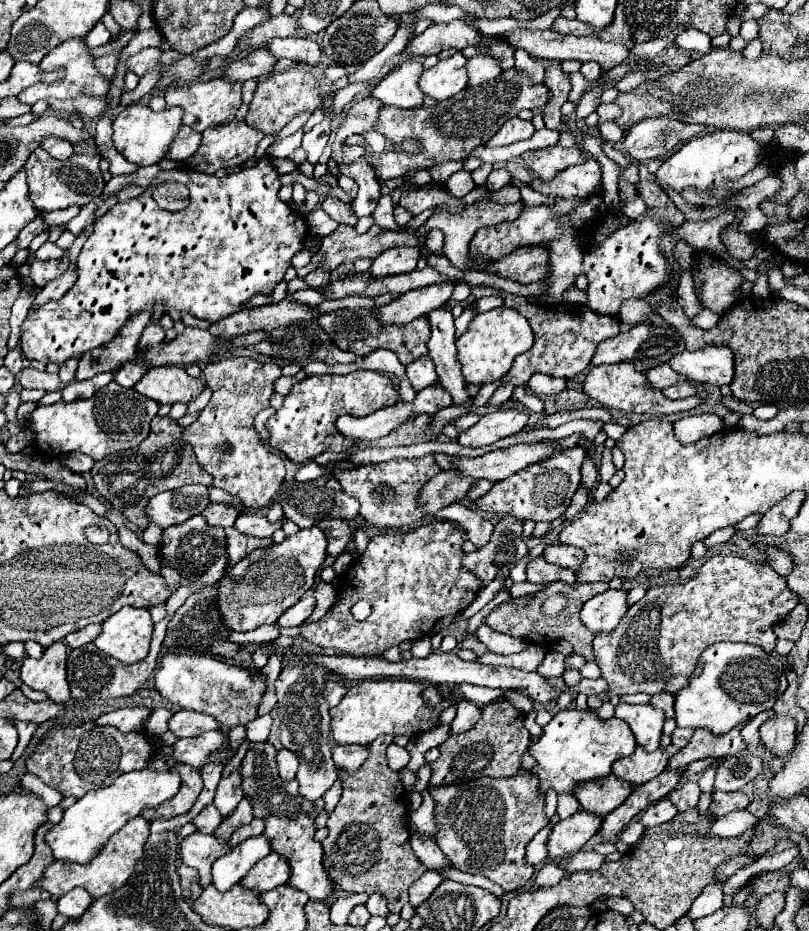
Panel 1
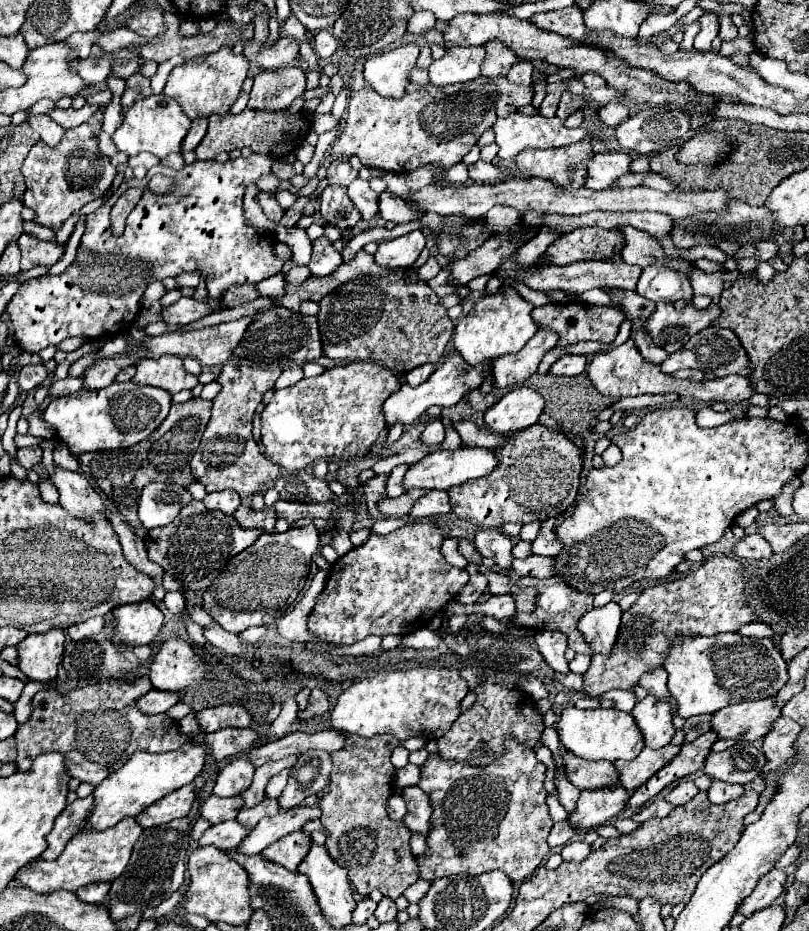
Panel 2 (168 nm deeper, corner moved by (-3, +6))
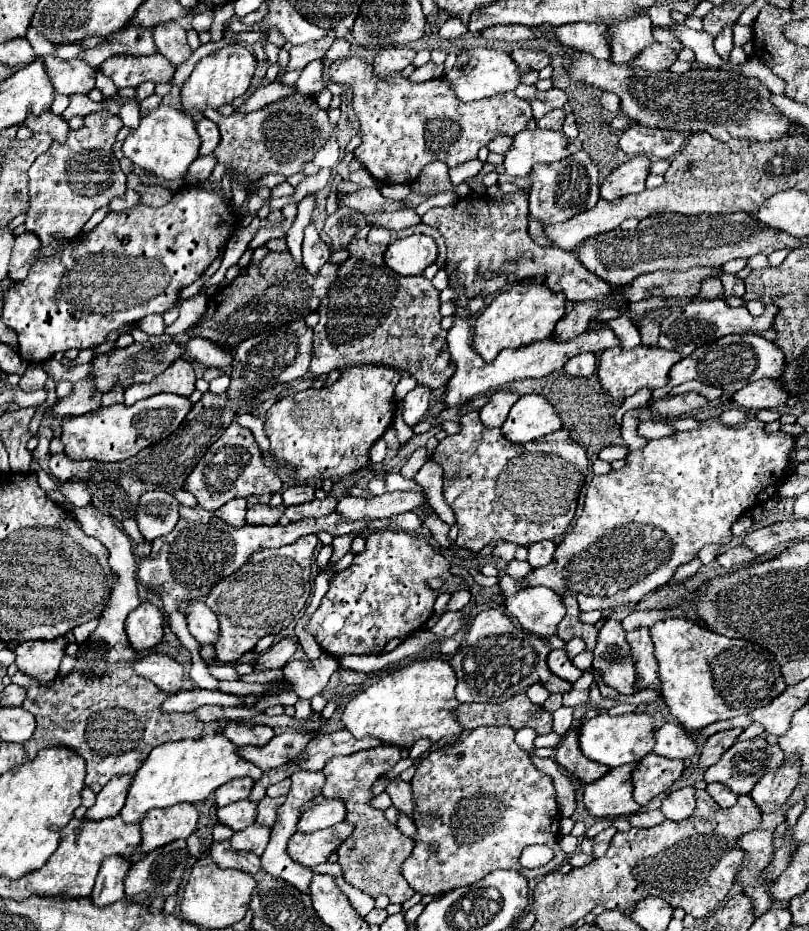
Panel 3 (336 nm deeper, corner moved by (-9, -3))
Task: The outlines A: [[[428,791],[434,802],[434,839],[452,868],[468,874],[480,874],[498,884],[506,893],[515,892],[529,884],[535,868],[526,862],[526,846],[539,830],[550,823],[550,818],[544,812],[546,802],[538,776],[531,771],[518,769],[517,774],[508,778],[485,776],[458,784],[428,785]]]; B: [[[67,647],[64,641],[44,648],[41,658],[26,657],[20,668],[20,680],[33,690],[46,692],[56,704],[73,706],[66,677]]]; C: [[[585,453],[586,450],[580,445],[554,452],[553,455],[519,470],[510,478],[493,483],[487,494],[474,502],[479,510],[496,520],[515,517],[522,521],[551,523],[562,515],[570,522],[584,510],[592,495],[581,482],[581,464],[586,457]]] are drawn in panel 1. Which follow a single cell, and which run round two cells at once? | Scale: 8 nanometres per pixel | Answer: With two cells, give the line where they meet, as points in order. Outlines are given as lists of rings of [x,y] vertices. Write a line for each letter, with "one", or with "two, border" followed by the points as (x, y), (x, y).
A: one
B: one
C: two, border (581, 482), (576, 487), (571, 496), (570, 503), (562, 515)

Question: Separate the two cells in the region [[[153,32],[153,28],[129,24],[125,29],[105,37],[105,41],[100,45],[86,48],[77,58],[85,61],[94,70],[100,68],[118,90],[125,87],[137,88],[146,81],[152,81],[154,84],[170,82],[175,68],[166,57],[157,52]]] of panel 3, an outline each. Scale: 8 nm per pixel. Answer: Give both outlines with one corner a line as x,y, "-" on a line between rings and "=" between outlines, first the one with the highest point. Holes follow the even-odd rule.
129,24
125,29
105,37
105,41
102,41
100,45
90,49
86,48
77,58
96,70
109,57
118,55
149,56
157,53
153,32
153,28
=
158,52
149,56
109,57
99,68
118,90
125,87
137,88
146,81
152,81
154,84
167,83
172,80
175,71
170,61

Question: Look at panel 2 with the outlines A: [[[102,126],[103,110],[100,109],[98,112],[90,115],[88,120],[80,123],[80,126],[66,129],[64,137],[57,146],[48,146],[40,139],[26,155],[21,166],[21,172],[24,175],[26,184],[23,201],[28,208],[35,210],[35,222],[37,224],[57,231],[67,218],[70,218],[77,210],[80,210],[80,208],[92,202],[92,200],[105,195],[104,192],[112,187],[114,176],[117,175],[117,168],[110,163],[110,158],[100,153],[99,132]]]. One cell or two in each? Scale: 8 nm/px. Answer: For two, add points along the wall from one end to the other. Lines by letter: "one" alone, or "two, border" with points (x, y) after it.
A: one

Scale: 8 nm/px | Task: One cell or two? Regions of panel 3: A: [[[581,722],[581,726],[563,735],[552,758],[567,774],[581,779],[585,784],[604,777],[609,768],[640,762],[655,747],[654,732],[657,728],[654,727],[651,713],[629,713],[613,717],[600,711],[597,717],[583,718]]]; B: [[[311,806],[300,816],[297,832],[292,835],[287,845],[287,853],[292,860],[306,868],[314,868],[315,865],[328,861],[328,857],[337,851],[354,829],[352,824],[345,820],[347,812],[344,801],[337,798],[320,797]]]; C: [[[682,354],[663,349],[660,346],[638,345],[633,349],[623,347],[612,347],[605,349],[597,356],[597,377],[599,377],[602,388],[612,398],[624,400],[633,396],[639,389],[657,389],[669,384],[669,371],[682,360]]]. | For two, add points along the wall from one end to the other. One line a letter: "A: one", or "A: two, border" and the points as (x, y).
A: two, border (579, 727), (578, 747), (580, 751), (592, 760), (605, 764), (608, 768)
B: two, border (344, 820), (325, 829), (297, 832)
C: one

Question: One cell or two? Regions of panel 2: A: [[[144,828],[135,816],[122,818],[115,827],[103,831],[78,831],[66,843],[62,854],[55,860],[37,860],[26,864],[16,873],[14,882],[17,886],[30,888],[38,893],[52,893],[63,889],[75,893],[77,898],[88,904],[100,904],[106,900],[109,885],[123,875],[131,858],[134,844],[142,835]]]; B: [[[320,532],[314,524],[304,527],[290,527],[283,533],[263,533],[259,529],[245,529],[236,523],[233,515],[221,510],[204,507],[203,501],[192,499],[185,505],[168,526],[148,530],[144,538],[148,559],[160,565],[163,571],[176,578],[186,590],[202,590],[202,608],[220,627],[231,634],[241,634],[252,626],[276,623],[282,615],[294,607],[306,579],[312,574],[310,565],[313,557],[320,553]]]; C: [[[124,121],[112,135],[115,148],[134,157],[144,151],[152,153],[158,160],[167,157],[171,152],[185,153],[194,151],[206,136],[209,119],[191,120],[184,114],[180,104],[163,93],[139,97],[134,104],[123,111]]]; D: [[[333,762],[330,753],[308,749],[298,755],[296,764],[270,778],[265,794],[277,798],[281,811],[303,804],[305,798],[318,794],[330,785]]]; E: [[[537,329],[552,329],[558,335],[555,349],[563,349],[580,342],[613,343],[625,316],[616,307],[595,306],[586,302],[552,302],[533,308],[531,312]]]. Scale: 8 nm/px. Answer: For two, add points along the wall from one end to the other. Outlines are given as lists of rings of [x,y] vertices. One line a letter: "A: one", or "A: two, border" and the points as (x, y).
A: two, border (109, 884), (106, 881), (87, 883), (81, 886), (75, 893)
B: two, border (262, 532), (254, 541), (233, 556), (211, 584), (203, 591)
C: two, border (193, 120), (182, 140), (181, 152)
D: two, border (291, 768), (287, 784), (277, 798)
E: one

